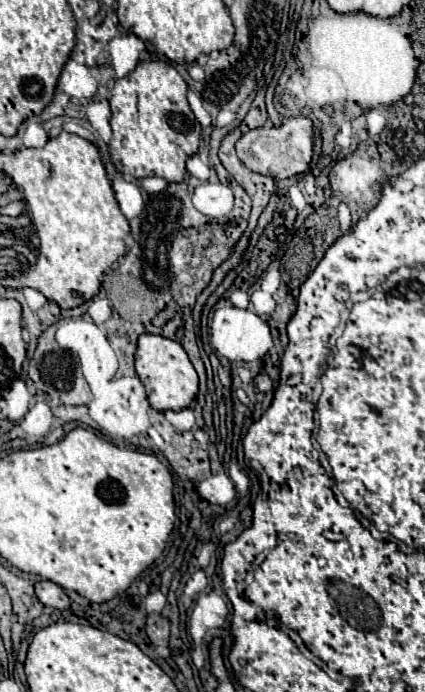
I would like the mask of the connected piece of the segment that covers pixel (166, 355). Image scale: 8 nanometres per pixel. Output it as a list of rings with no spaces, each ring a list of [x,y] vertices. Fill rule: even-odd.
[[[140,334],[136,348],[136,374],[142,380],[150,406],[154,410],[182,410],[198,394],[198,374],[178,340],[160,334]]]

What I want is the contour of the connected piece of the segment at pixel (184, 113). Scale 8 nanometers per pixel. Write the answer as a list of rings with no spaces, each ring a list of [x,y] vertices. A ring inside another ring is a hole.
[[[166,60],[140,62],[128,76],[118,78],[112,96],[112,140],[110,158],[118,172],[132,178],[160,176],[168,182],[182,182],[186,160],[198,152],[200,124],[186,100],[186,82]]]

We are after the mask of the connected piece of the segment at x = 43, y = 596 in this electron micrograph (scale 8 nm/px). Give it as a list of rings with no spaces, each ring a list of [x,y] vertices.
[[[40,580],[34,584],[34,588],[36,588],[36,598],[44,606],[52,606],[58,610],[66,610],[70,606],[70,598],[66,596],[64,588],[60,588],[58,584],[54,584],[50,580]]]

